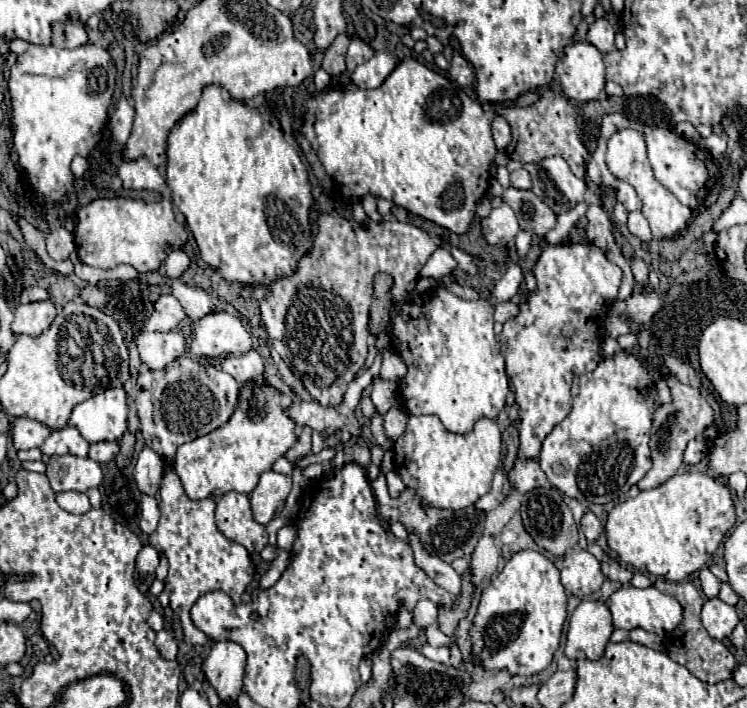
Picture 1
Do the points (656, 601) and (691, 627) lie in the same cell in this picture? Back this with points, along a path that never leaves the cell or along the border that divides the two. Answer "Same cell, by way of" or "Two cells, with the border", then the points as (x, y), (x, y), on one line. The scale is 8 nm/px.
Two cells, with the border (652, 585), (657, 590), (674, 596), (683, 607), (683, 621), (681, 625), (675, 628), (675, 631), (671, 632), (666, 639)

